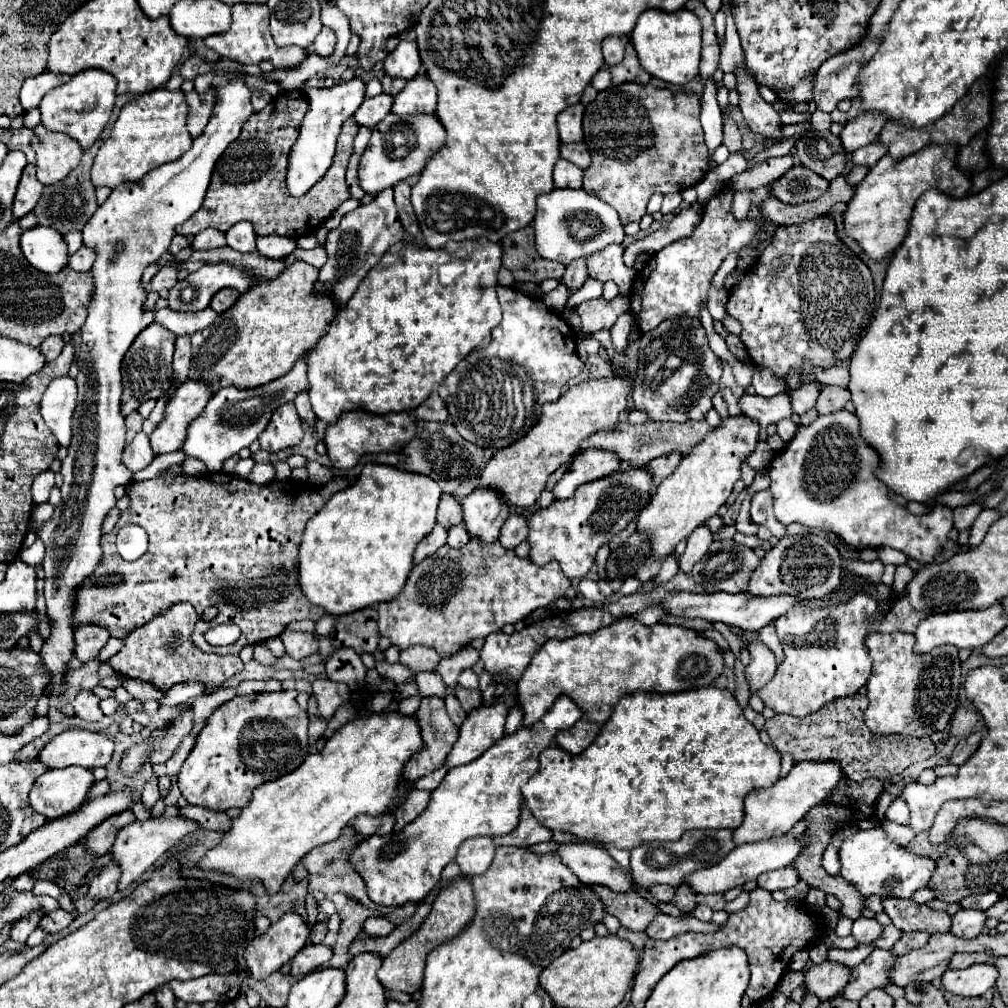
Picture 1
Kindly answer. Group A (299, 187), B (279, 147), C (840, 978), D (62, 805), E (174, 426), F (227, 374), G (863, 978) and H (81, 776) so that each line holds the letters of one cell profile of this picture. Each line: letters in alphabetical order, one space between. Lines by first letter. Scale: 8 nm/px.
A
B
C
D H
E
F
G

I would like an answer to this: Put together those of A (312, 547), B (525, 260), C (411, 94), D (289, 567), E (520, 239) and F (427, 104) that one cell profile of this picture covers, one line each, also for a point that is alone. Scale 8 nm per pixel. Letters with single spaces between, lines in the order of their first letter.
A
B E
C F
D

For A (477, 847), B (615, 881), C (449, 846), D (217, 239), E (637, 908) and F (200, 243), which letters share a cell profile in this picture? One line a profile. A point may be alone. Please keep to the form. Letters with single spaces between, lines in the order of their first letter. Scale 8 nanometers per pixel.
A
B
C
D F
E

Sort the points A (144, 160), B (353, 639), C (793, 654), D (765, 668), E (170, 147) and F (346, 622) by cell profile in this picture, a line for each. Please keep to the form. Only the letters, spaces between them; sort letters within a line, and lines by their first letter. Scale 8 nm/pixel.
A E
B F
C
D

